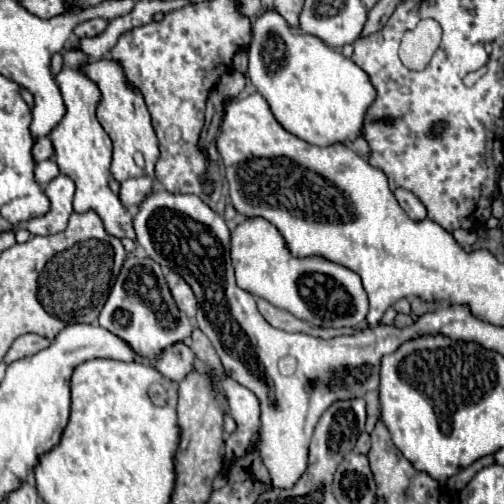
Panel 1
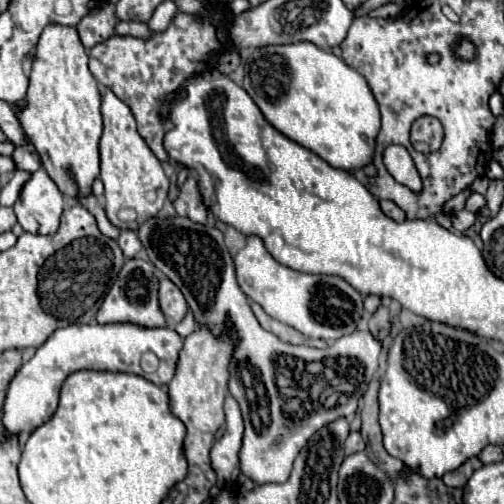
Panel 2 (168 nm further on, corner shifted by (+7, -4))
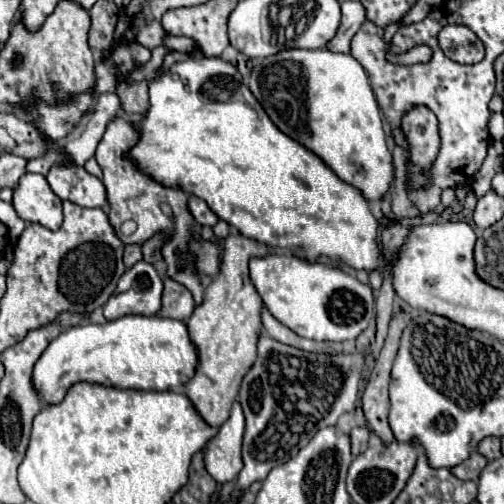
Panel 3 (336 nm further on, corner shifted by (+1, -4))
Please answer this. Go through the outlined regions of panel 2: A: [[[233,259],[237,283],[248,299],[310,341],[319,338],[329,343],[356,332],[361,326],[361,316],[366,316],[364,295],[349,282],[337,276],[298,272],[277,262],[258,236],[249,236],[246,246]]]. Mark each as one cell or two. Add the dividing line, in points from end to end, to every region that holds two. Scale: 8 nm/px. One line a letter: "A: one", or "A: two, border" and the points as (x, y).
A: one

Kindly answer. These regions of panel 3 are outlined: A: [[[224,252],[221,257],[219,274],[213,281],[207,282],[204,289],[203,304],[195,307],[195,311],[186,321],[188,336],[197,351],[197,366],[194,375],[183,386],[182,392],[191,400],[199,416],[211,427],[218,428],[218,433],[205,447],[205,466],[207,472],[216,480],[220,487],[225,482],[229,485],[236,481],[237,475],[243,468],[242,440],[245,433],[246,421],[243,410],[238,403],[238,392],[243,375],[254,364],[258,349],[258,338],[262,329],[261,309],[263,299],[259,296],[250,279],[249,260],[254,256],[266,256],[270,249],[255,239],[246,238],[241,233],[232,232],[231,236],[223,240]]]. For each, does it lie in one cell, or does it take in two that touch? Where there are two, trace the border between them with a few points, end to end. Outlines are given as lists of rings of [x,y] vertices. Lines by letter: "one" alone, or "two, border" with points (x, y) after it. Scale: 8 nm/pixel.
A: two, border (236, 400), (232, 402), (227, 419), (217, 427)

